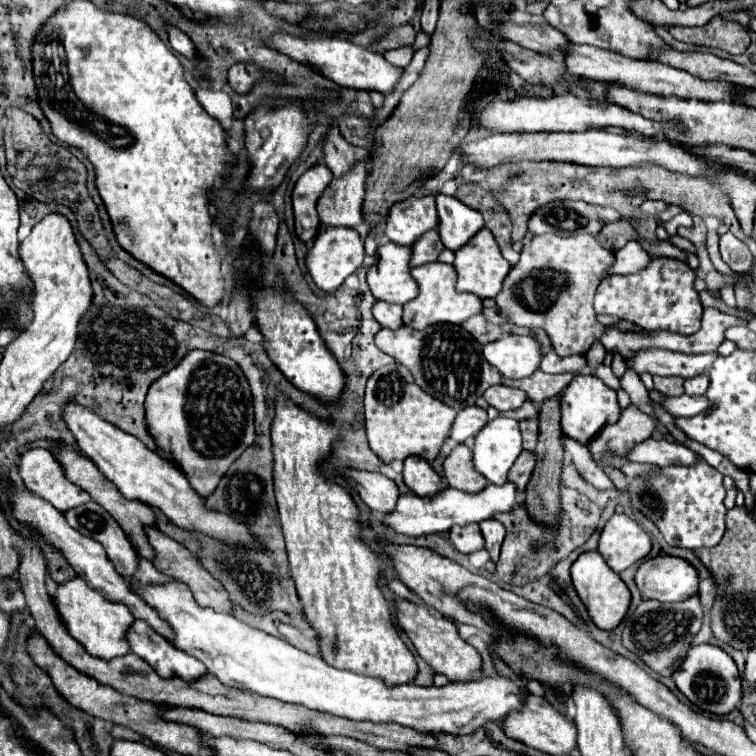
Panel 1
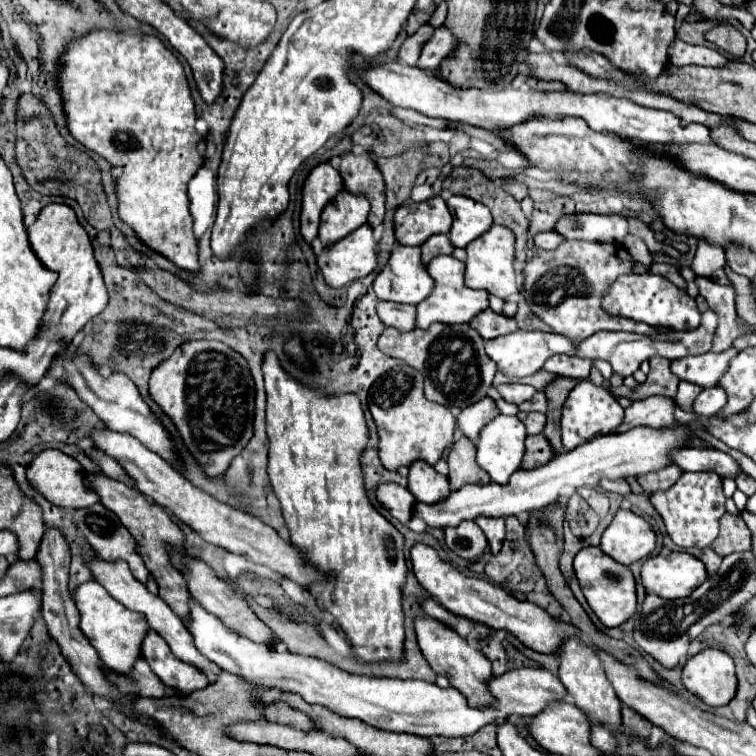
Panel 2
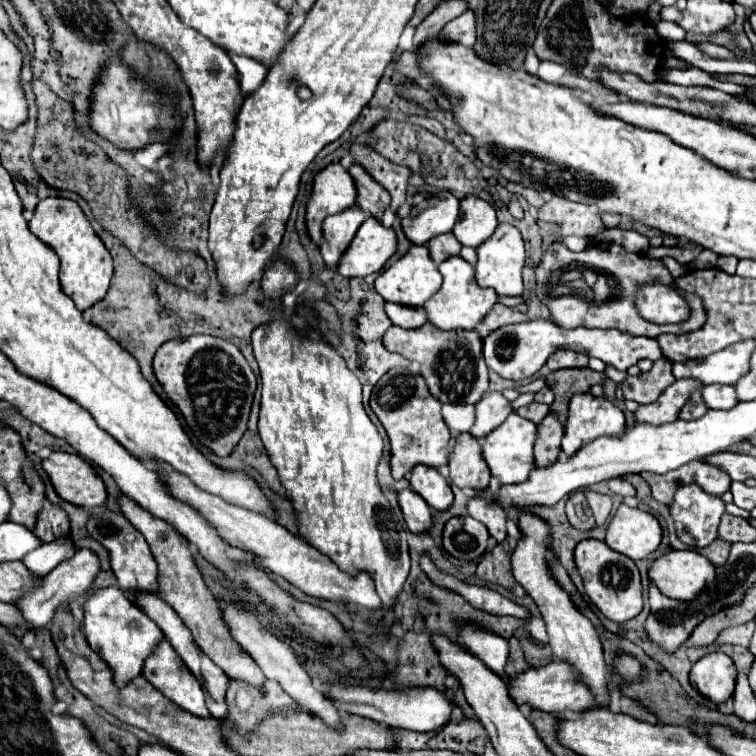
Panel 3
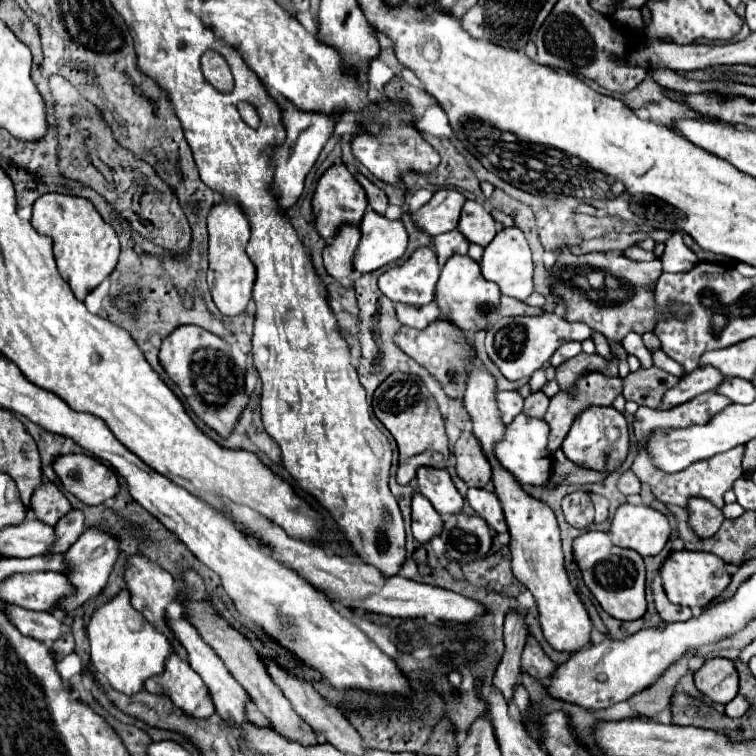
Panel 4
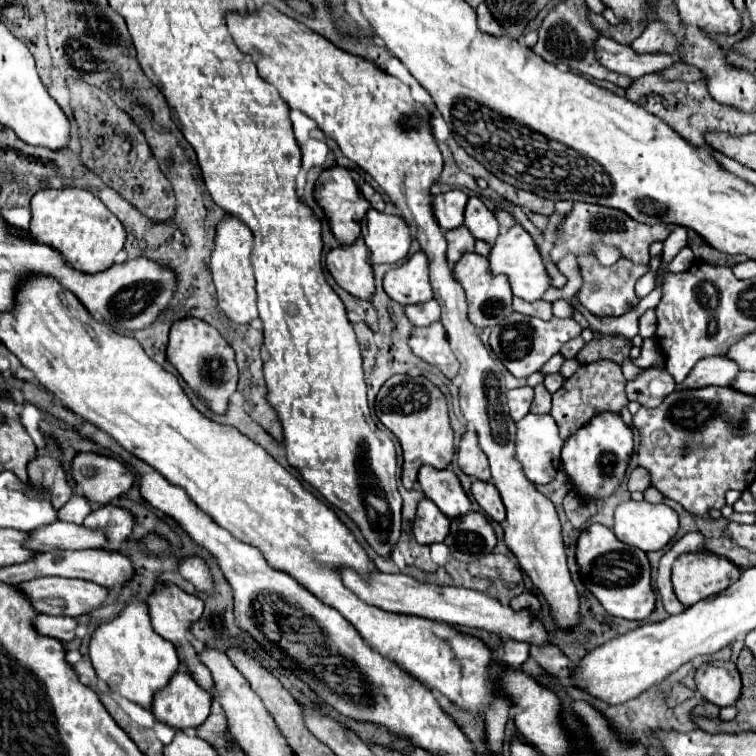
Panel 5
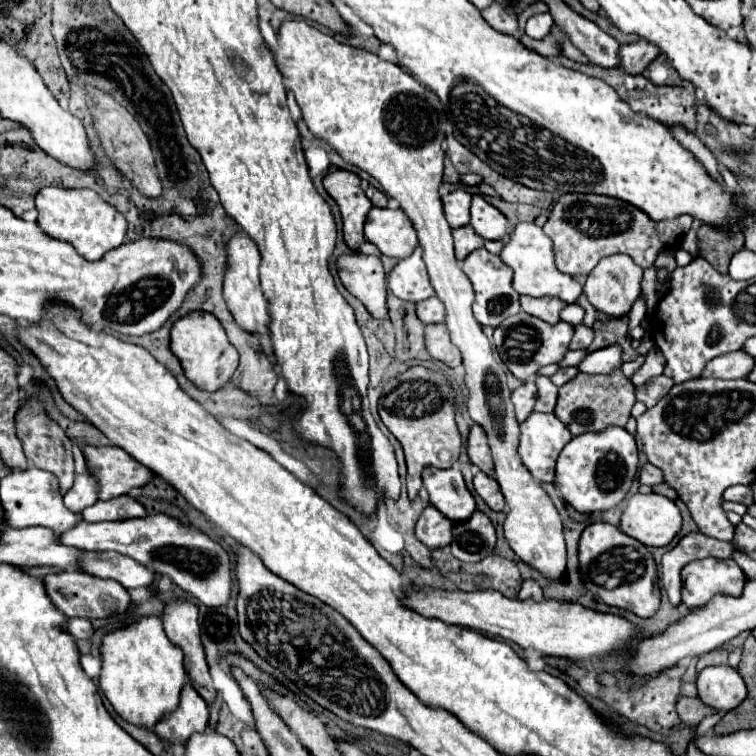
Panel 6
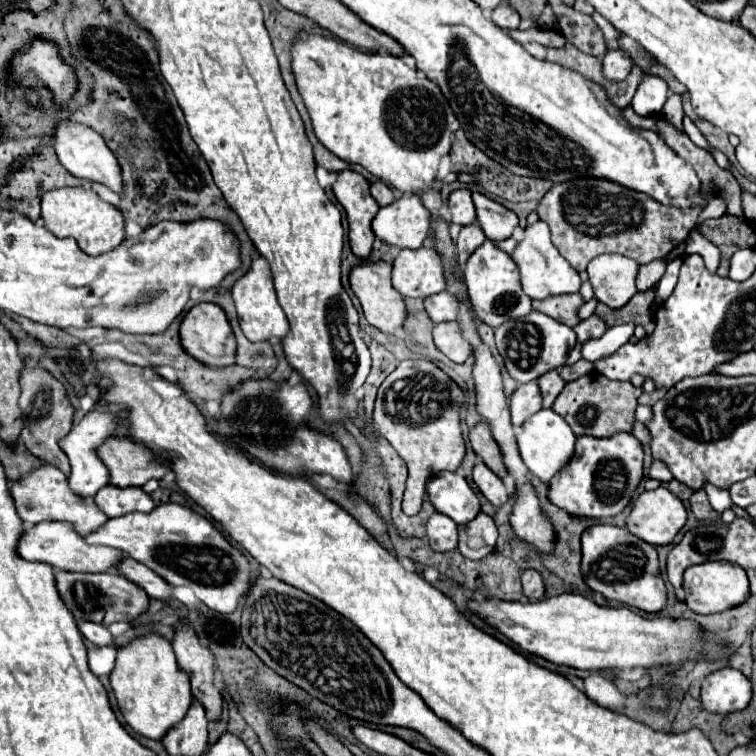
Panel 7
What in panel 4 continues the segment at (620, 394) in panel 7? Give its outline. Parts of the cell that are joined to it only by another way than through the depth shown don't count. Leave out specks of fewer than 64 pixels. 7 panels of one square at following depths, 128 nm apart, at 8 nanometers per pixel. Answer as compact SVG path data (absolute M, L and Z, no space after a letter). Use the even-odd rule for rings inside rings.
M588 372L588 374L582 374L576 384L570 388L570 390L560 390L552 400L550 400L550 408L544 416L544 420L548 422L550 426L550 438L548 438L548 450L550 452L556 452L560 446L562 446L562 440L566 438L572 422L576 420L576 416L580 412L584 412L586 408L590 406L612 406L612 402L616 400L616 396L622 394L622 378L616 376L604 376L602 372Z

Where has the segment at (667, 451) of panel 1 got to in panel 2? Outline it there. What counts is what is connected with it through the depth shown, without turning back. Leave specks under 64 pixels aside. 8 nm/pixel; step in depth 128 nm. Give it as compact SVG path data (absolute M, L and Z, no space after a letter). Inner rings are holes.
M684 448L684 452L676 452L676 464L684 472L716 472L722 478L736 478L742 468L740 464L726 452L710 450L710 448Z

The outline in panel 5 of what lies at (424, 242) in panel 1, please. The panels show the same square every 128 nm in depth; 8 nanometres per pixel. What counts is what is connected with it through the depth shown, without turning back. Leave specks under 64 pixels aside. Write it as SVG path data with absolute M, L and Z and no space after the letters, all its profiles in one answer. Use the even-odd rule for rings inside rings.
M466 226L448 230L446 240L448 240L448 260L450 262L458 262L464 252L472 252L474 242L476 242L476 238L470 234L470 230Z

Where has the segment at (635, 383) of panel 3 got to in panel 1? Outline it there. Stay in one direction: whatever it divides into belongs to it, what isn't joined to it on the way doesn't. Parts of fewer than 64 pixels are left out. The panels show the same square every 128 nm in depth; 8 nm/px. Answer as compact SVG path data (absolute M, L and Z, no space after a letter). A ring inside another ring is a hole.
M600 364L598 370L596 370L596 376L598 376L608 388L612 388L612 390L618 390L618 388L620 388L620 380L612 374L612 368L610 368L610 366ZM664 376L654 378L654 388L666 396L680 396L684 392L682 384L684 384L682 378L672 378L672 376L670 378L664 378Z

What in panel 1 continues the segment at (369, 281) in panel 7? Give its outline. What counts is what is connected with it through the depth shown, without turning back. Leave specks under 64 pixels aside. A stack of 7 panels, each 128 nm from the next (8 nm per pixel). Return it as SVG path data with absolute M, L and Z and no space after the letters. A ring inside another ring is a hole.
M364 164L352 168L348 176L340 180L332 180L332 184L324 190L318 200L318 216L322 226L346 226L356 228L364 222L362 202L364 202L364 186L366 186L366 170Z

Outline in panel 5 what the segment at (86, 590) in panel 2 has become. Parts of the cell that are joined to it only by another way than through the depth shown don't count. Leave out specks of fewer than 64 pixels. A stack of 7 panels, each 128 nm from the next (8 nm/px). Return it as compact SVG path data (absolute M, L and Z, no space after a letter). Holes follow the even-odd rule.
M140 600L128 602L128 606L118 618L100 624L94 630L90 640L90 660L98 678L104 680L112 692L146 710L152 708L154 694L168 686L170 678L178 672L180 666L174 644L154 632L148 606Z

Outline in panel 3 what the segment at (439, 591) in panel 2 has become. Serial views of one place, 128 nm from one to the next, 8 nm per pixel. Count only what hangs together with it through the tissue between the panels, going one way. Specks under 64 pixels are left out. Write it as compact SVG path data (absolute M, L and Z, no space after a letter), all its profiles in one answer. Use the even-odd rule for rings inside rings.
M422 556L420 566L424 568L424 572L428 572L428 576L432 576L432 580L436 580L436 584L444 584L446 588L452 588L454 592L460 592L472 606L498 614L498 616L516 616L516 618L526 618L528 612L510 602L508 598L504 598L502 594L490 590L490 588L480 588L480 586L472 586L472 584L464 584L460 580L456 580L454 576L444 576L444 572L436 572L436 568L432 568L432 562L428 560L428 556Z

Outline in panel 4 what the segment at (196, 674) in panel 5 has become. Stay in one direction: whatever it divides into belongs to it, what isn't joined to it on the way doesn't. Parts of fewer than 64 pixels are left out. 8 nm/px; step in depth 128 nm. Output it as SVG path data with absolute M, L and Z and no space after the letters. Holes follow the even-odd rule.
M132 556L132 558L128 560L124 578L126 578L126 584L128 584L130 594L132 594L132 606L134 606L154 628L158 628L158 630L170 640L170 644L172 644L172 648L174 648L174 652L176 652L178 656L186 654L186 650L182 648L182 644L178 644L176 636L172 634L172 630L170 630L170 626L168 626L168 618L166 618L166 608L168 608L168 604L176 602L176 596L178 596L178 594L176 594L176 588L174 588L174 578L172 578L166 570L162 570L158 564L150 562L150 560L144 558L144 556Z

